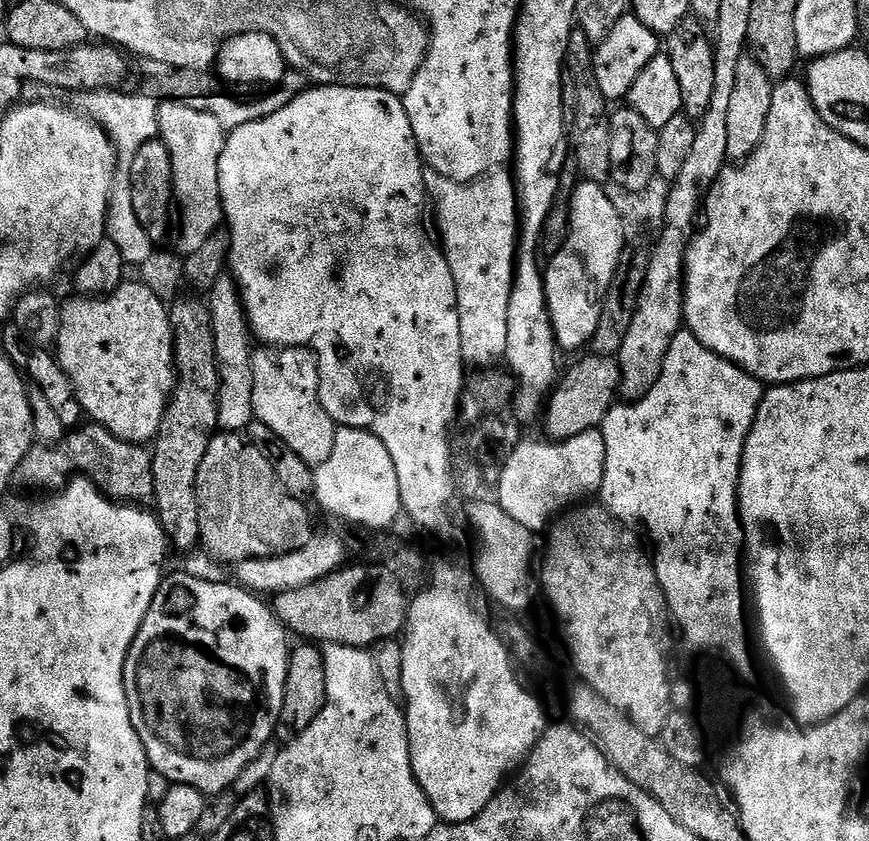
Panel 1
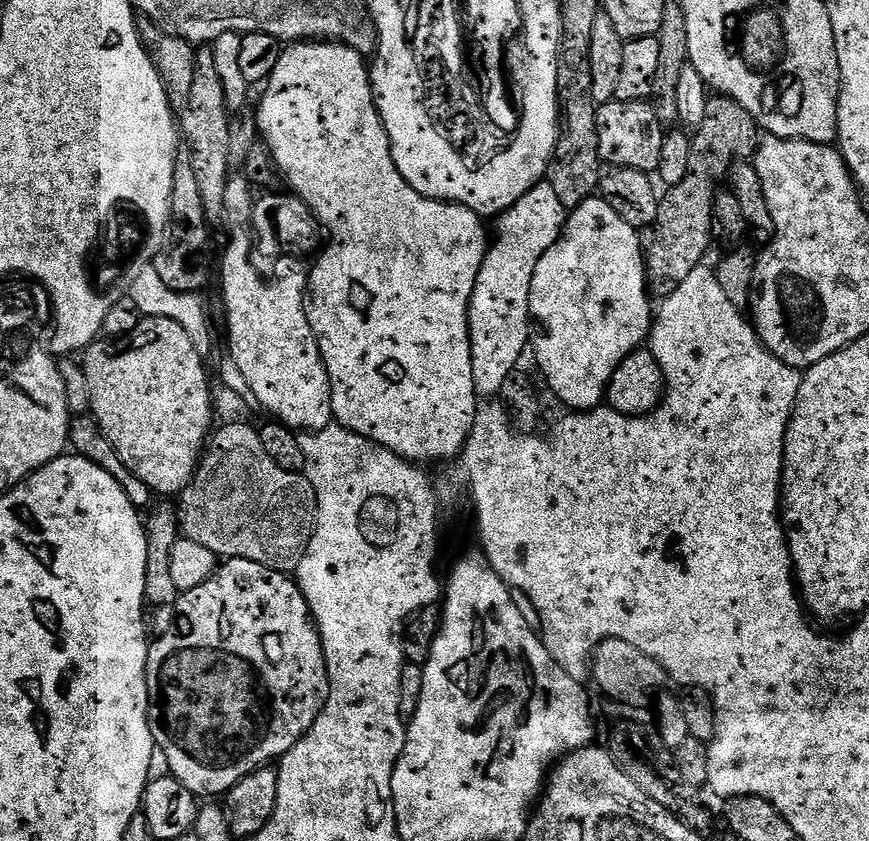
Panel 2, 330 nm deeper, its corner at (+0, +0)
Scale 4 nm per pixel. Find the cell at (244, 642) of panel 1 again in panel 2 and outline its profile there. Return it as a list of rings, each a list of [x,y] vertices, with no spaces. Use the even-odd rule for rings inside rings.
[[[225,559],[212,576],[202,586],[194,586],[194,590],[183,593],[174,605],[176,617],[172,625],[151,641],[148,649],[148,721],[152,738],[157,749],[164,751],[168,759],[167,771],[181,780],[191,792],[200,798],[216,798],[227,794],[239,780],[246,778],[256,768],[262,768],[279,761],[280,757],[290,751],[300,739],[311,730],[316,719],[322,714],[324,704],[328,700],[328,667],[324,657],[324,647],[320,641],[320,632],[312,619],[312,611],[308,609],[306,598],[300,585],[291,575],[276,572],[272,568],[262,566],[249,560]]]

